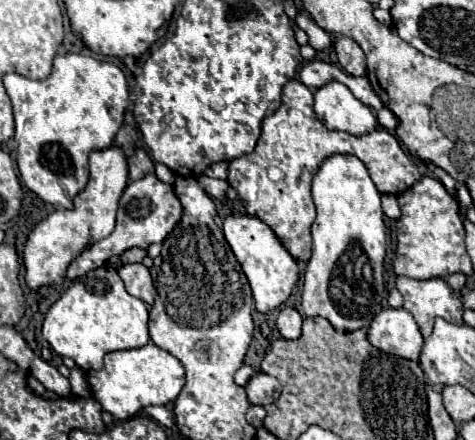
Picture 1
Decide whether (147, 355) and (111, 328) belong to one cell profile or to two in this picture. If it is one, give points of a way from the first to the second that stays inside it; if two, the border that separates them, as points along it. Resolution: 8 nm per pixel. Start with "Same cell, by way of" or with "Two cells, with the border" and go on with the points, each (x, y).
Two cells, with the border (87, 372), (102, 370), (102, 367), (104, 366), (104, 357), (107, 354), (109, 354), (109, 352), (141, 348), (141, 346), (146, 346), (150, 341)

